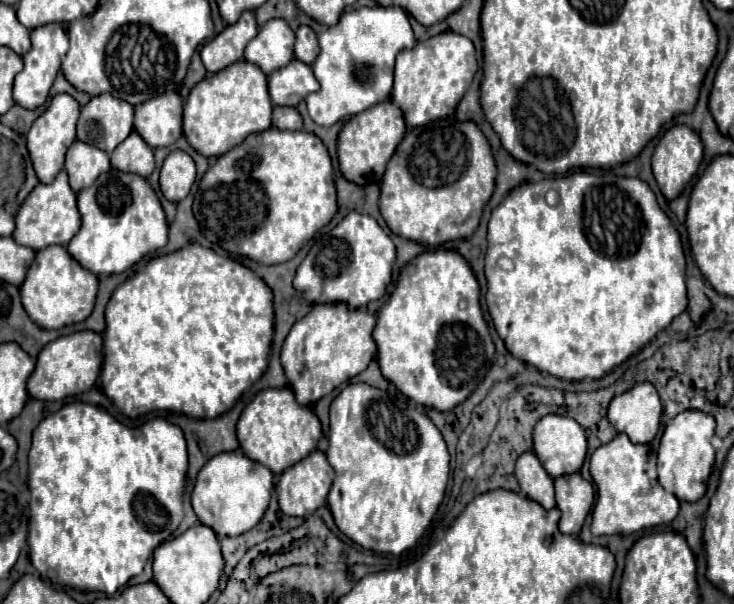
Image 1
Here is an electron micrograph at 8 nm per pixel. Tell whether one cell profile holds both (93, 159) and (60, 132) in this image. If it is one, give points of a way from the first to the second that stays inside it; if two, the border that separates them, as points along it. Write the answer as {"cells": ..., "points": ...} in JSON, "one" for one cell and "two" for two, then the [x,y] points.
{"cells":"two","points":[[63,169],[63,167],[65,166],[66,152],[68,151],[68,148],[71,147],[71,145],[77,139]]}

